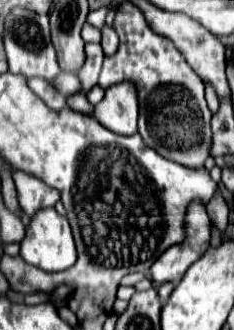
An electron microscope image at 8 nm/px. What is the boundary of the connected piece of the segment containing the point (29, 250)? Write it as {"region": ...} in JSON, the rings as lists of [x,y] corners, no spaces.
{"region":[[[54,209],[32,219],[20,243],[20,257],[46,273],[70,269],[76,263],[76,245],[68,221]]]}

